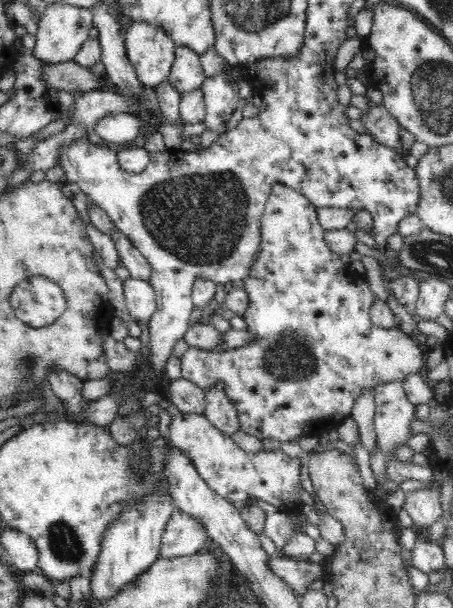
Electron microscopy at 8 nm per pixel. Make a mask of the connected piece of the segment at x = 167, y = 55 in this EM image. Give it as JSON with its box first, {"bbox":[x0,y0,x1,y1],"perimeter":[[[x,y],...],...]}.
{"bbox":[125,20,176,90],"perimeter":[[[133,20],[125,35],[125,47],[137,78],[148,90],[168,80],[176,44],[161,27]]]}

